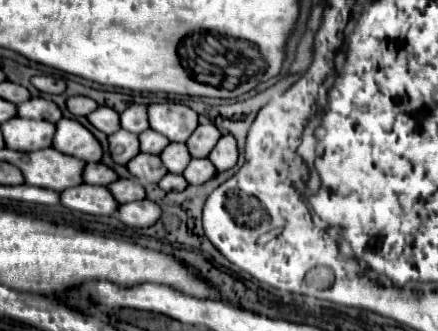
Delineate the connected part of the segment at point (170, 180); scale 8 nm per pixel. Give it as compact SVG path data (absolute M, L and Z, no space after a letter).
M167 174L161 178L159 186L165 190L165 192L171 192L171 190L185 190L189 186L189 182L181 176L181 174Z

